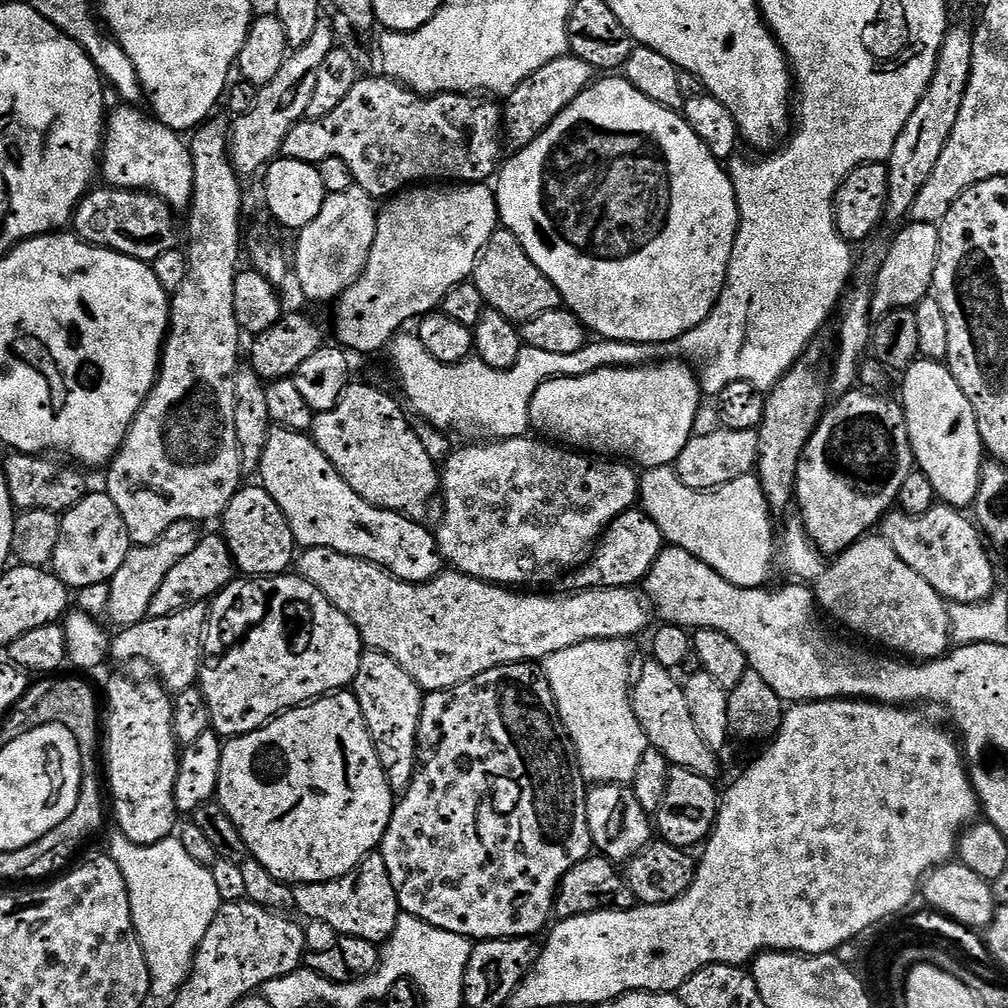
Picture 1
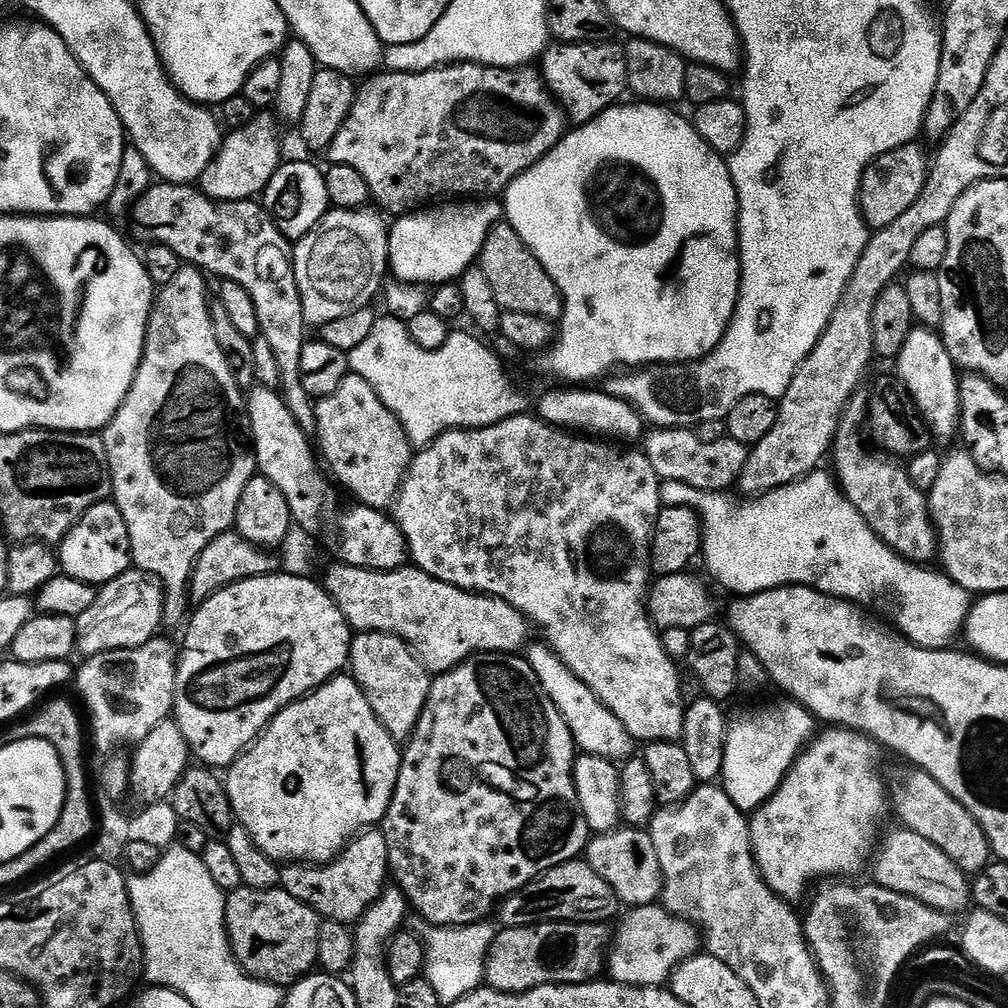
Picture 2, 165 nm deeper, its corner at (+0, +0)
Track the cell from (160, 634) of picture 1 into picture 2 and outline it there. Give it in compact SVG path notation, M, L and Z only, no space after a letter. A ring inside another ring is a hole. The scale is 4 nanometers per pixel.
M158 634L137 648L114 650L89 656L74 672L74 688L80 691L88 712L92 715L90 732L96 735L96 748L112 752L123 744L136 746L160 722L173 715L176 703L177 645Z

